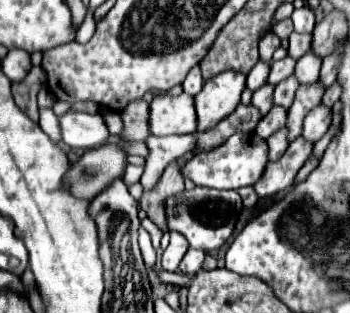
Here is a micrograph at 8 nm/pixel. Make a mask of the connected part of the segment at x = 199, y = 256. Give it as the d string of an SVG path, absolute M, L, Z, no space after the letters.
M190 248L188 254L182 258L178 270L180 270L182 274L194 276L194 274L202 268L202 262L204 262L204 250L194 250L194 248Z

